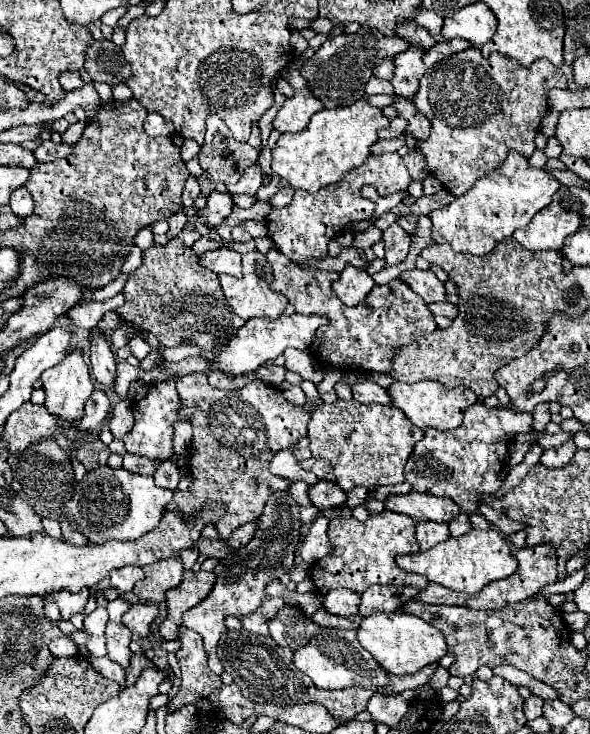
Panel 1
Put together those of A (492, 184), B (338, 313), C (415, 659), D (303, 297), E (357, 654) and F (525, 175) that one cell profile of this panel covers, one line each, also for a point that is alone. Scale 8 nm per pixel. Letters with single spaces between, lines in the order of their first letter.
A F
B D
C
E

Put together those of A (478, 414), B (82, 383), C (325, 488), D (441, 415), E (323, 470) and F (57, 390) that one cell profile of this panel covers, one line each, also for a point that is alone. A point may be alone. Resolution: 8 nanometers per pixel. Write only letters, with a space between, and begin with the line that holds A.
A
B F
C
D
E

